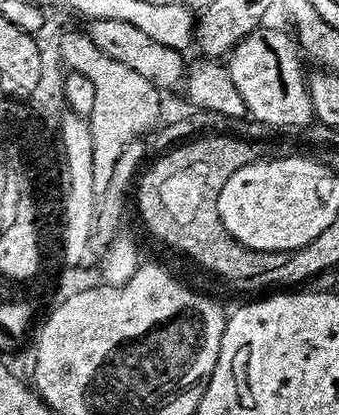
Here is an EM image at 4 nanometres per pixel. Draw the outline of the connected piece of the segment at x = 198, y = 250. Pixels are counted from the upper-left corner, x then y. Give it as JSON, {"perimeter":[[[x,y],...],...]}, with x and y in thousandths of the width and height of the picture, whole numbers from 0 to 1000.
{"perimeter":[[[599,323],[507,354],[434,417],[407,427],[410,520],[469,578],[578,627],[611,655],[693,680],[693,578],[664,554],[640,506],[652,448],[717,395],[767,383],[752,347],[684,323]]]}

